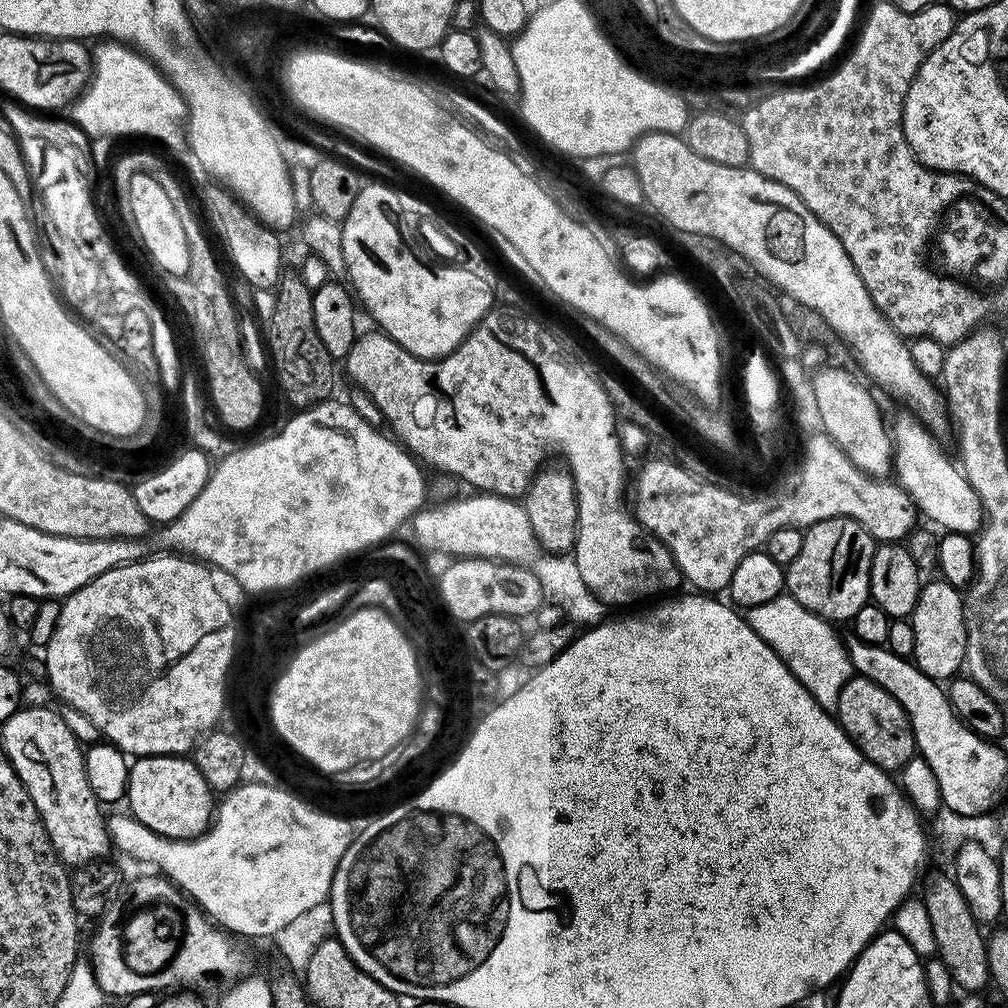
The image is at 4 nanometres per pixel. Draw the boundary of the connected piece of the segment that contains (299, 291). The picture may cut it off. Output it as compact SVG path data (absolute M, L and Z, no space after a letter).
M299 274L281 275L274 288L273 310L266 319L268 326L268 352L276 367L276 380L293 409L313 408L321 400L333 395L332 383L336 372L332 369L334 359L327 352L314 324L313 289L302 282Z

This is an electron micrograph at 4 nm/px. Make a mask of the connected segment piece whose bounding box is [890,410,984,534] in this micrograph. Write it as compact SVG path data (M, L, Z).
M904 410L896 421L891 421L890 435L894 445L894 476L900 487L904 488L915 502L917 509L924 512L936 524L941 524L944 532L977 533L984 518L984 508L980 505L978 494L974 486L964 477L963 471L955 463L948 461L948 456L939 448L937 437L925 428L921 420L916 419L913 413Z

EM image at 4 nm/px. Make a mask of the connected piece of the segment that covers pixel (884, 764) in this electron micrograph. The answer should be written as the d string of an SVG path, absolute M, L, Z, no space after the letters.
M854 674L840 687L834 701L835 719L844 733L867 760L873 760L879 768L892 774L903 768L905 761L916 752L916 739L910 726L910 718L882 686L870 682L866 677Z

